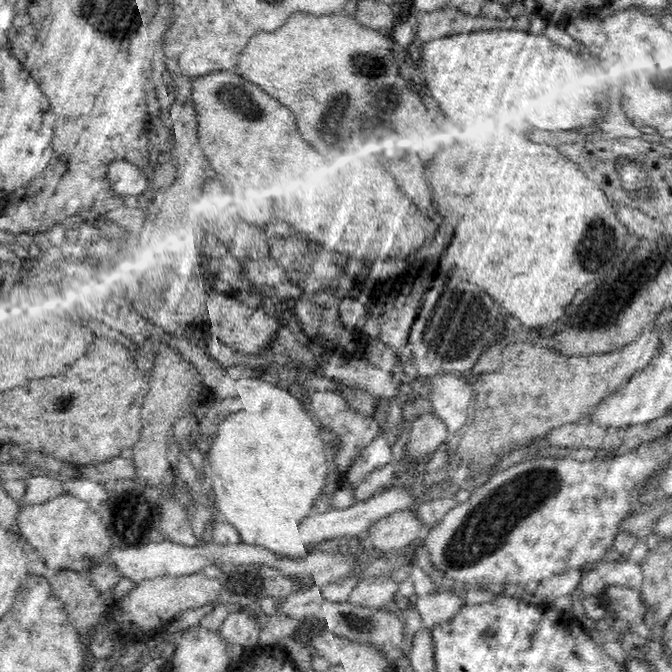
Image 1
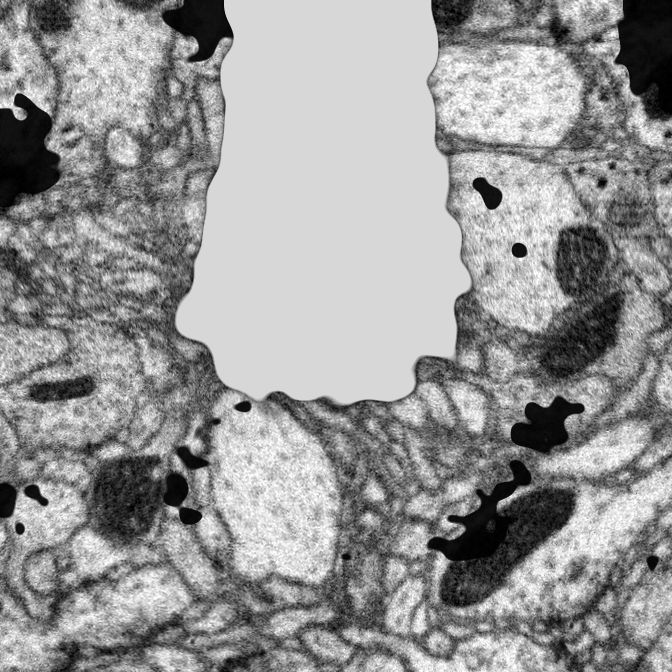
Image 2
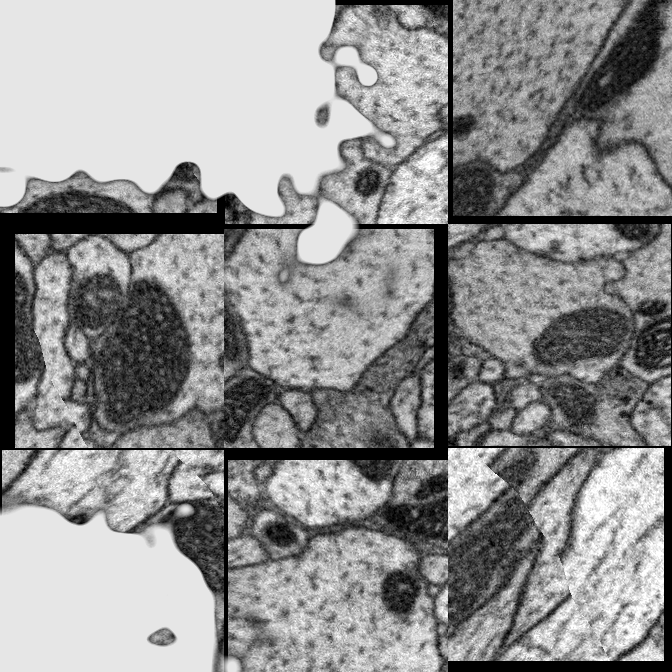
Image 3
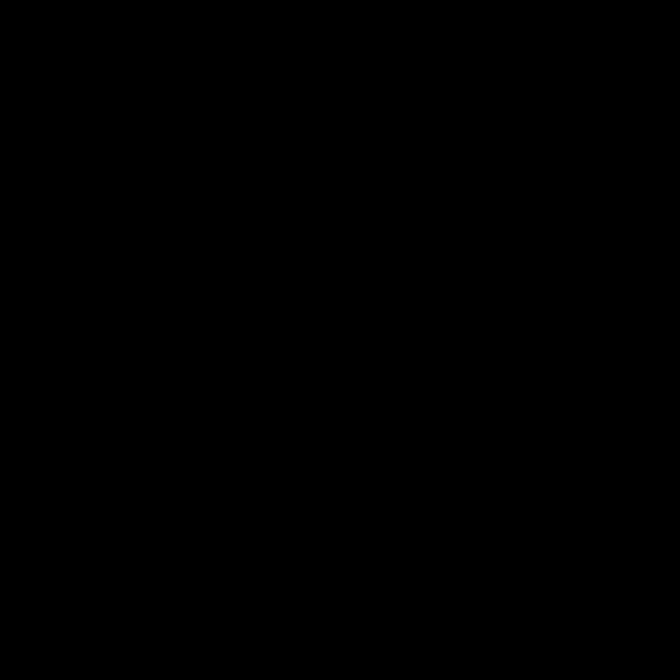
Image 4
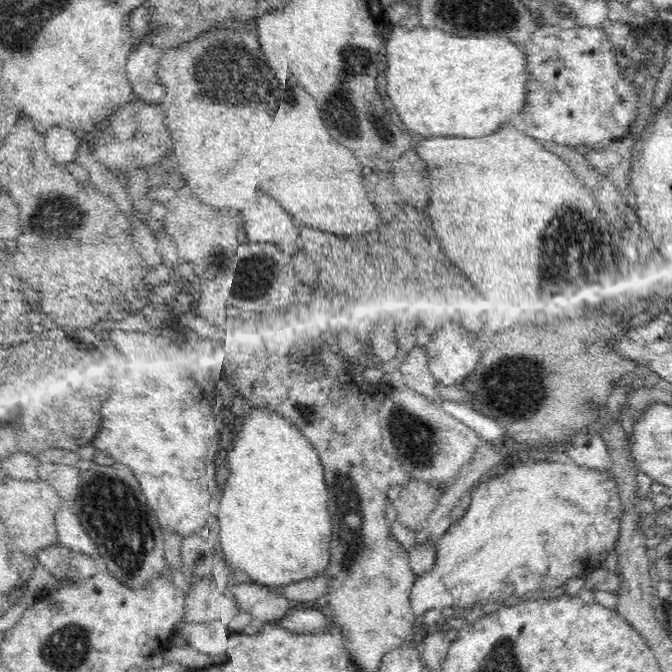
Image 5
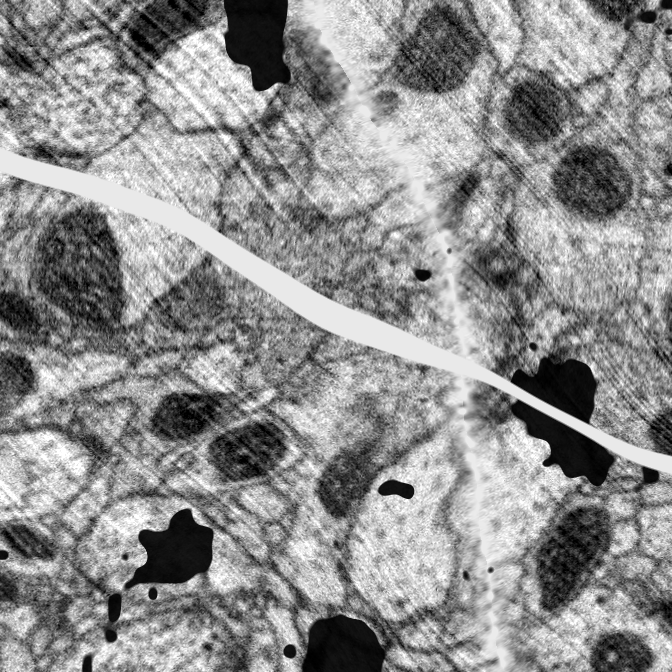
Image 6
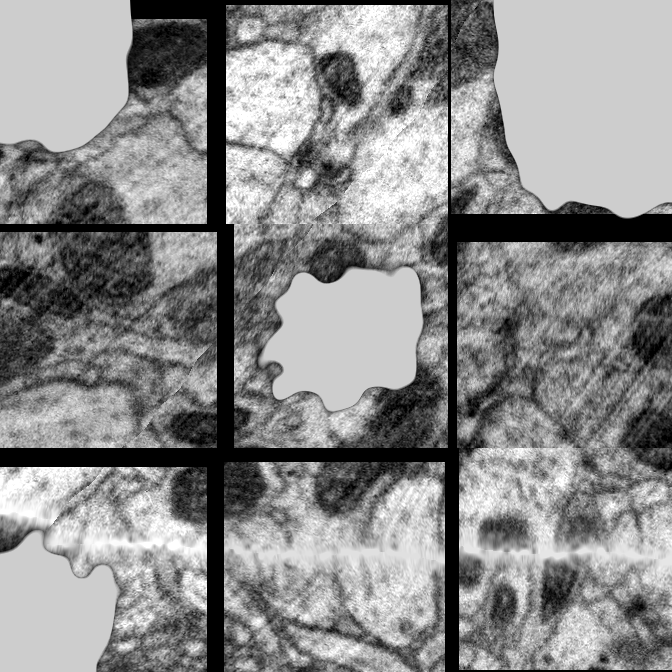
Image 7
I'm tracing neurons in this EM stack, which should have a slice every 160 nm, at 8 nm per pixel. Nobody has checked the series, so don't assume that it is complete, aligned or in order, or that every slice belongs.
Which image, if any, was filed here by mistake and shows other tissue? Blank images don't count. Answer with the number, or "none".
3

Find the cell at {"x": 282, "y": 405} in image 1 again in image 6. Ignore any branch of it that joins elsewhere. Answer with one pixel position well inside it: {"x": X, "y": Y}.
{"x": 400, "y": 555}

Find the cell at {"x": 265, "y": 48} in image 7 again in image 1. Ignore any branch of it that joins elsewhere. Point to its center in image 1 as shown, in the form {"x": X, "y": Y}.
{"x": 521, "y": 87}

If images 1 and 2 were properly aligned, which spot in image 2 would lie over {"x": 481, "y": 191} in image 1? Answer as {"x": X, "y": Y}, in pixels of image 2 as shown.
{"x": 475, "y": 212}

